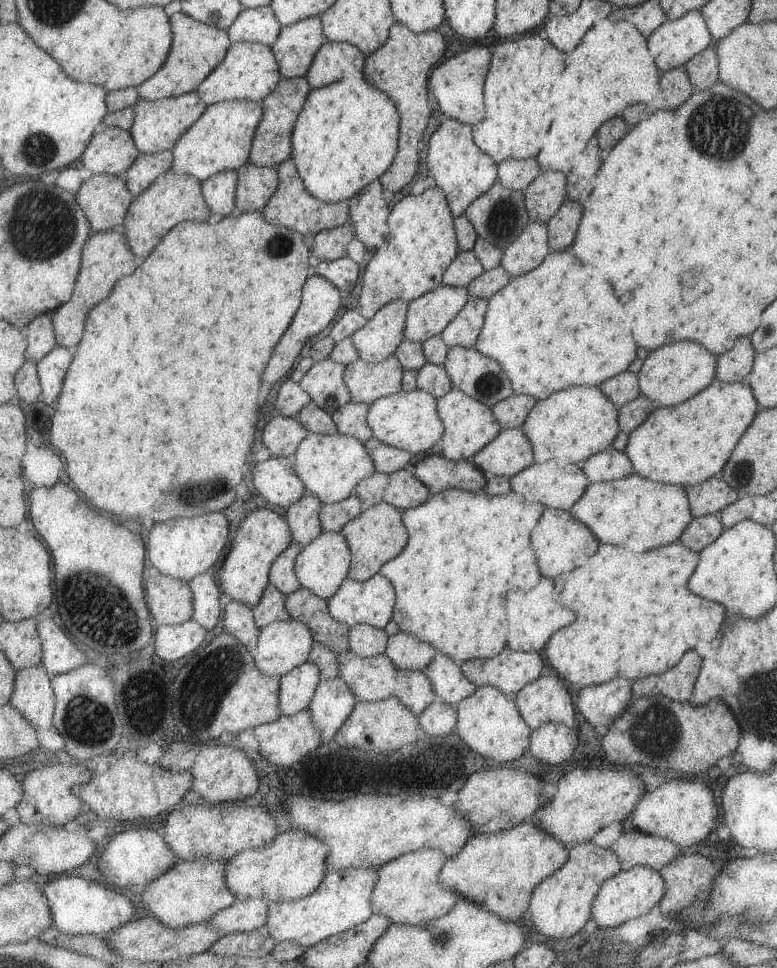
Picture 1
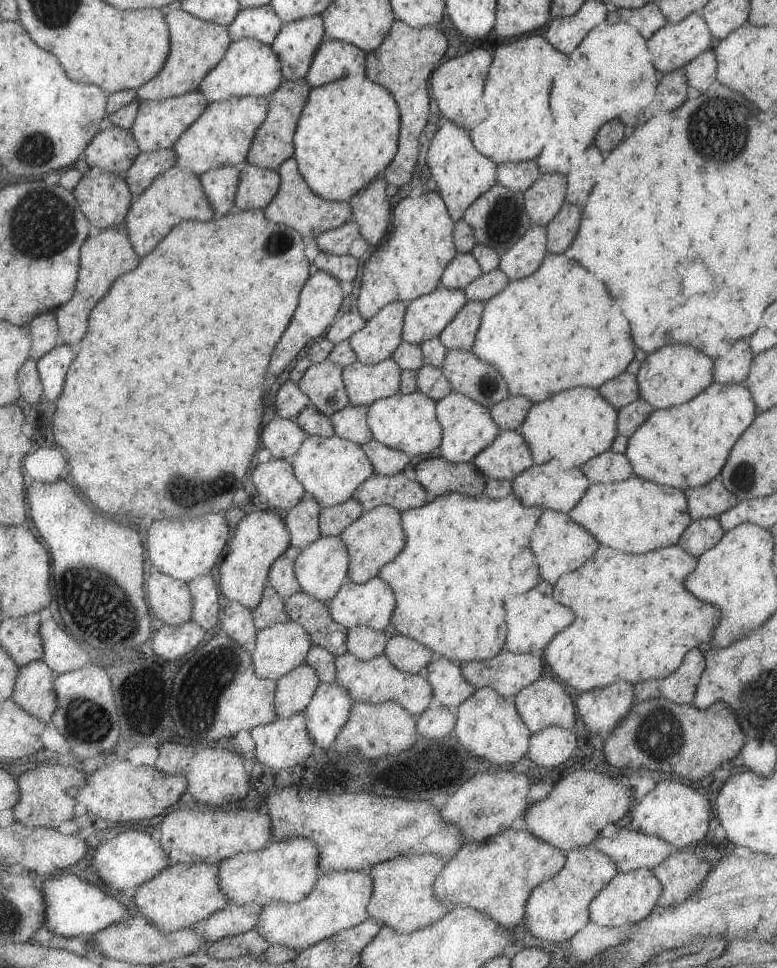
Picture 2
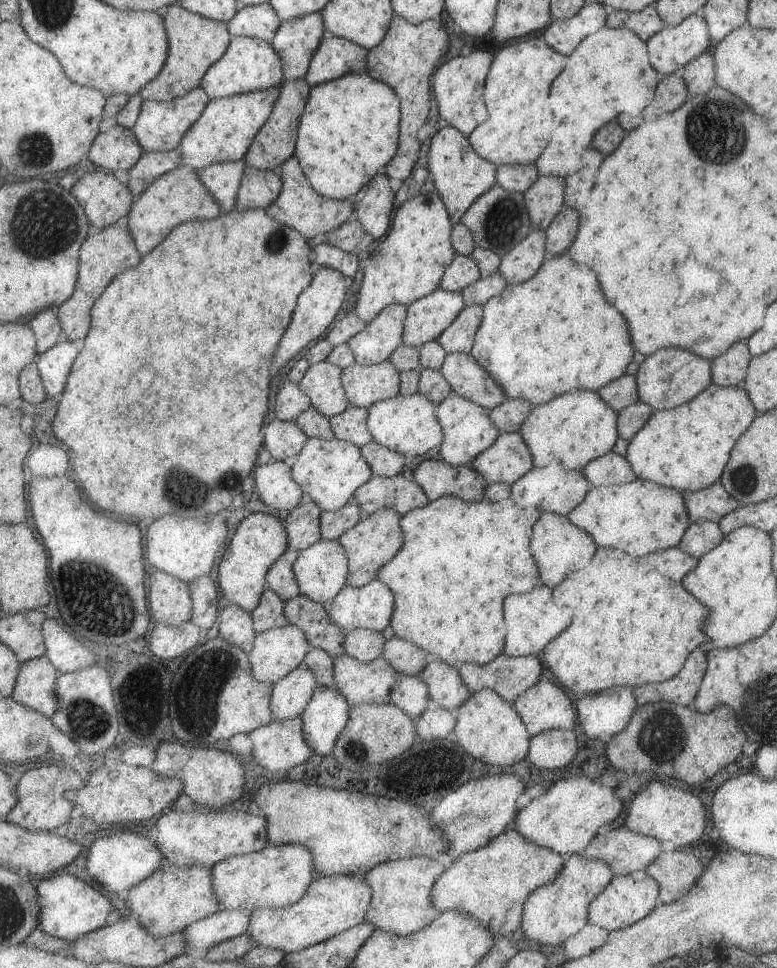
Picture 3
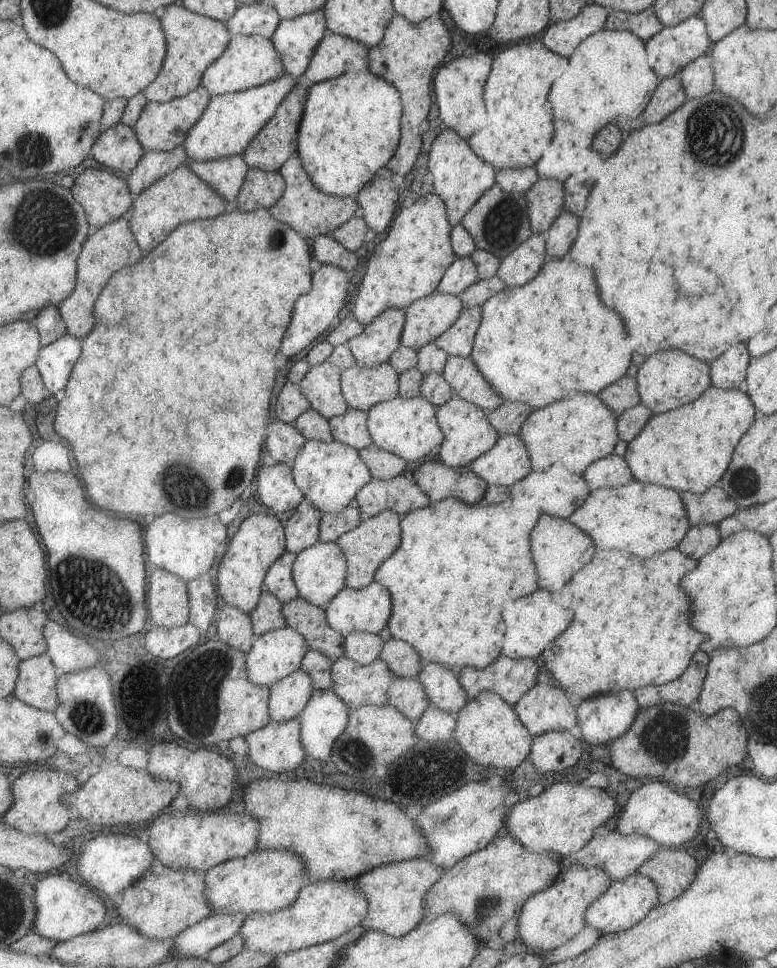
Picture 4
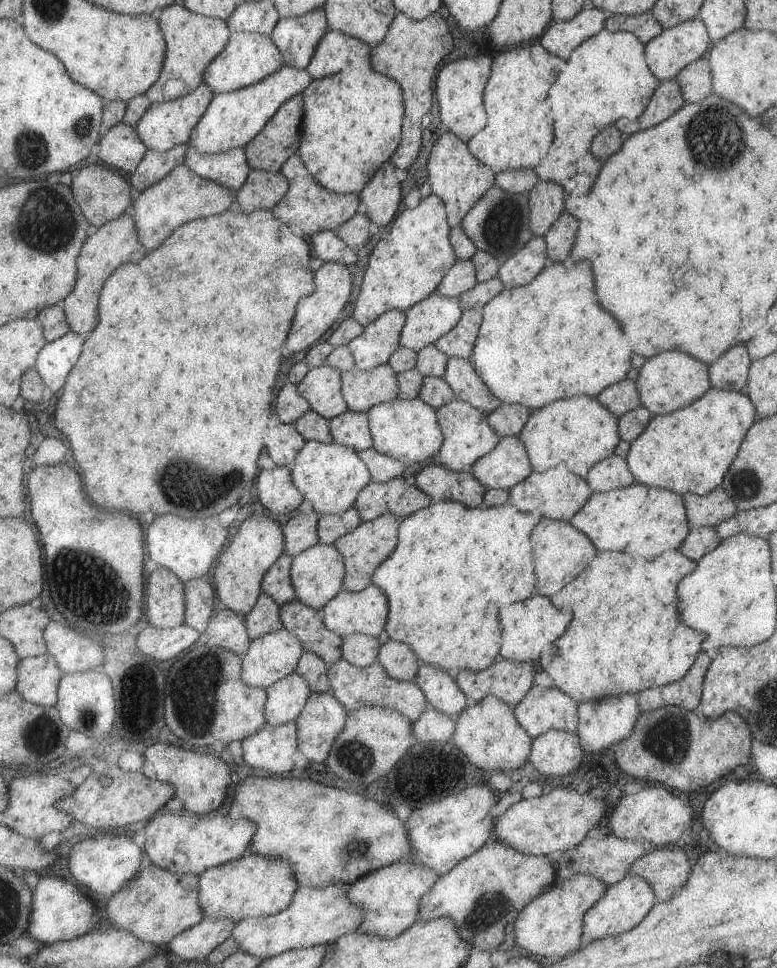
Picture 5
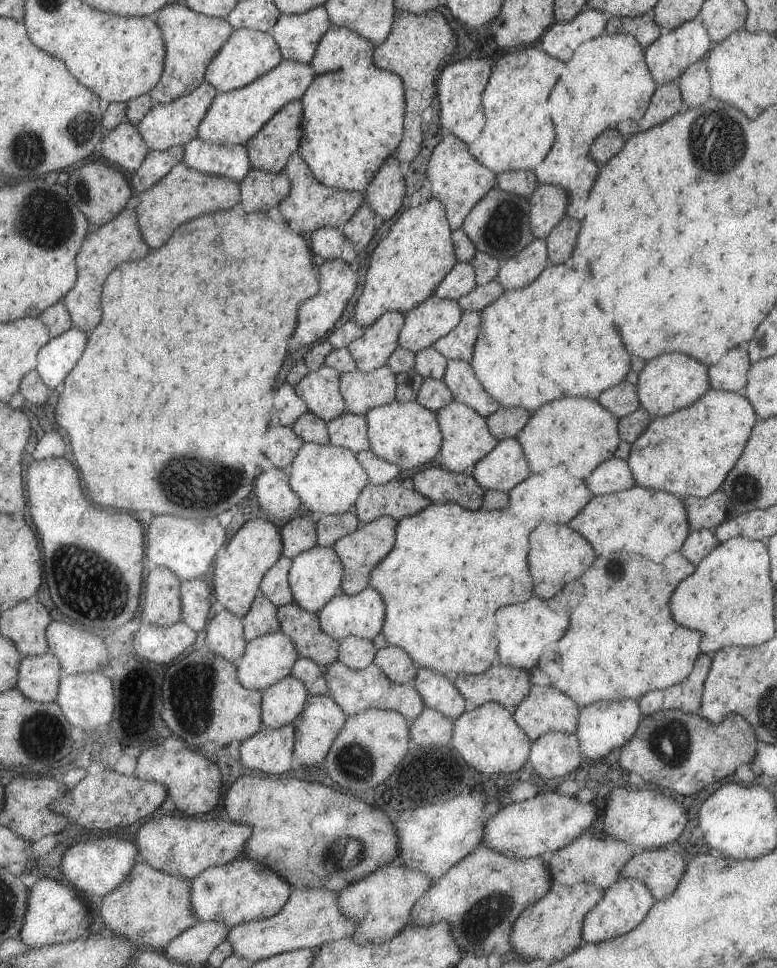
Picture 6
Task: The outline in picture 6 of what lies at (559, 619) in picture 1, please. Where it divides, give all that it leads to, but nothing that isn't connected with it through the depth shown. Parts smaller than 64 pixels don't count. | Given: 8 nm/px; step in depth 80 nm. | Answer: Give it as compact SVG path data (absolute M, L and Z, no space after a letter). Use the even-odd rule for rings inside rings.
M529 598L527 602L499 607L494 612L494 637L497 639L497 656L501 665L530 672L538 664L542 650L559 640L567 630L567 614L558 613L548 601Z

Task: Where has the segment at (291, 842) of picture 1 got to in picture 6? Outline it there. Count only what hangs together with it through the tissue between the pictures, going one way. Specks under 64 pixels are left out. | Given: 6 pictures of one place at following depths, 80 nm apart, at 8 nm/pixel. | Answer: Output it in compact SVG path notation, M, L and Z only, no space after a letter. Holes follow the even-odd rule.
M243 855L223 866L211 867L193 880L194 913L201 921L215 921L234 927L278 915L295 888L266 864Z

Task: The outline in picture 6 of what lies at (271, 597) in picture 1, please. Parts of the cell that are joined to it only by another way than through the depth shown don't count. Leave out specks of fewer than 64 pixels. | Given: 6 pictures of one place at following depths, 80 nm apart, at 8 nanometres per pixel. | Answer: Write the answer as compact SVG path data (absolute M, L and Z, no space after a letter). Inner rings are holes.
M260 592L254 600L250 613L244 618L246 639L253 641L263 635L282 630L282 623L278 617L279 607L271 602L267 595Z

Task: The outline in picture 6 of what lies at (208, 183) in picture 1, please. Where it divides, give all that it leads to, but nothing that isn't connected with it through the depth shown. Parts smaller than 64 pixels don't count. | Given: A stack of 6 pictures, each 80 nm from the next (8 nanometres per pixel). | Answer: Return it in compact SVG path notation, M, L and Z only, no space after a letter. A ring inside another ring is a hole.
M199 136L186 144L184 162L202 173L221 175L239 182L253 168L246 145L216 145Z

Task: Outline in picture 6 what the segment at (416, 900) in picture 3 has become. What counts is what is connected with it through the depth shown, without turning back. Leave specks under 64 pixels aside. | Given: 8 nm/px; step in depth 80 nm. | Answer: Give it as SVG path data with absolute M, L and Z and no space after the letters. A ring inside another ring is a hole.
M391 863L383 865L364 879L351 883L337 892L339 910L357 923L351 938L353 942L381 944L399 932L410 922L410 910L415 901L433 884L433 880L419 871Z

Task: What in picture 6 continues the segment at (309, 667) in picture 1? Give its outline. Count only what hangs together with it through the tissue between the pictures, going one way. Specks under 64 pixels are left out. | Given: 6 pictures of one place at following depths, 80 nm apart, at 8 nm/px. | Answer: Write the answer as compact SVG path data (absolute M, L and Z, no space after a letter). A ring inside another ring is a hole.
M292 674L279 681L276 685L270 686L269 689L263 692L262 719L265 726L278 729L297 722L306 709L310 695L308 686Z

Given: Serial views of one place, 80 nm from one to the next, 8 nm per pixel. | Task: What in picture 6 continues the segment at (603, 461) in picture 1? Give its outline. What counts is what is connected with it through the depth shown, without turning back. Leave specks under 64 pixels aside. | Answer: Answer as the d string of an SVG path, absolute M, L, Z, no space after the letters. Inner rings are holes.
M613 456L596 466L584 483L594 497L627 490L634 485L634 480L627 461Z

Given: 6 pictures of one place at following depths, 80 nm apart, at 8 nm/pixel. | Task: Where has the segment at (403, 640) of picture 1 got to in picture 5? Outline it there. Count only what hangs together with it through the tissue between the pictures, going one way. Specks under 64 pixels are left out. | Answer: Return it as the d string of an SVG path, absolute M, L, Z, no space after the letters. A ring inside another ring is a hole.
M388 641L379 649L379 662L386 673L398 681L412 681L420 665L415 653L405 644Z

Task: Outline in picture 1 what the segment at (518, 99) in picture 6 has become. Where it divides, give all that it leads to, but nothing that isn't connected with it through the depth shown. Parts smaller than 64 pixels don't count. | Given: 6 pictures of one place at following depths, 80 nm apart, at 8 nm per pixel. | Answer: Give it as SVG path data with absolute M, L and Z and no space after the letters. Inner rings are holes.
M527 34L522 37L505 38L505 42L499 42L494 47L484 78L484 117L471 127L475 146L490 156L493 162L500 163L507 159L535 159L539 156L539 150L543 150L543 142L547 142L547 134L551 134L551 122L555 114L555 110L551 110L551 82L559 78L563 62L567 62L567 53L557 50L543 35Z

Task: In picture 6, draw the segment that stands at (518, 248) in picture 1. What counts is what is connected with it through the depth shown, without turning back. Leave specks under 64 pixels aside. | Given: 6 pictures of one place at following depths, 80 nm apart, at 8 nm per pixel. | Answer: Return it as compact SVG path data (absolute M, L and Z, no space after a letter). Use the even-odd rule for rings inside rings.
M533 238L515 256L501 263L495 279L505 291L520 289L533 282L547 263L546 242Z

